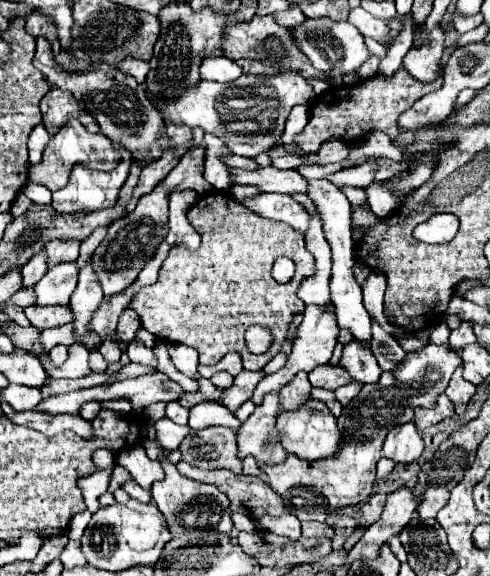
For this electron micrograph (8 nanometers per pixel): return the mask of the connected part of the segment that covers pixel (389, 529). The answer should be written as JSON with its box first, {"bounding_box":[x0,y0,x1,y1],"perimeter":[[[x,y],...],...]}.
{"bounding_box":[355,486,419,560],"perimeter":[[[403,486],[397,492],[389,494],[381,520],[377,520],[373,526],[367,528],[367,532],[355,546],[355,554],[367,560],[375,560],[379,556],[379,548],[409,524],[417,504],[419,500],[413,496],[411,488]]]}

